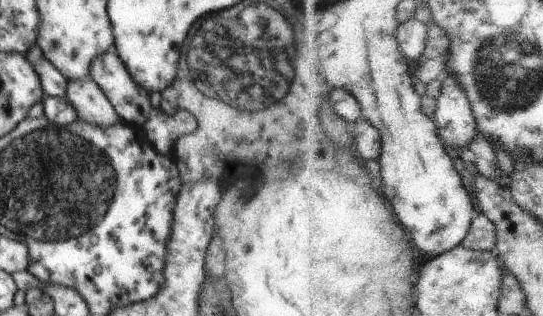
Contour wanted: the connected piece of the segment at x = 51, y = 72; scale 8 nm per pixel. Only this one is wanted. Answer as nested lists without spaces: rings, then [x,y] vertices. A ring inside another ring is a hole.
[[[34,45],[26,56],[27,60],[32,62],[36,74],[40,76],[42,82],[42,89],[45,96],[54,96],[64,98],[67,96],[66,90],[68,82],[58,70],[42,54],[40,46]]]

